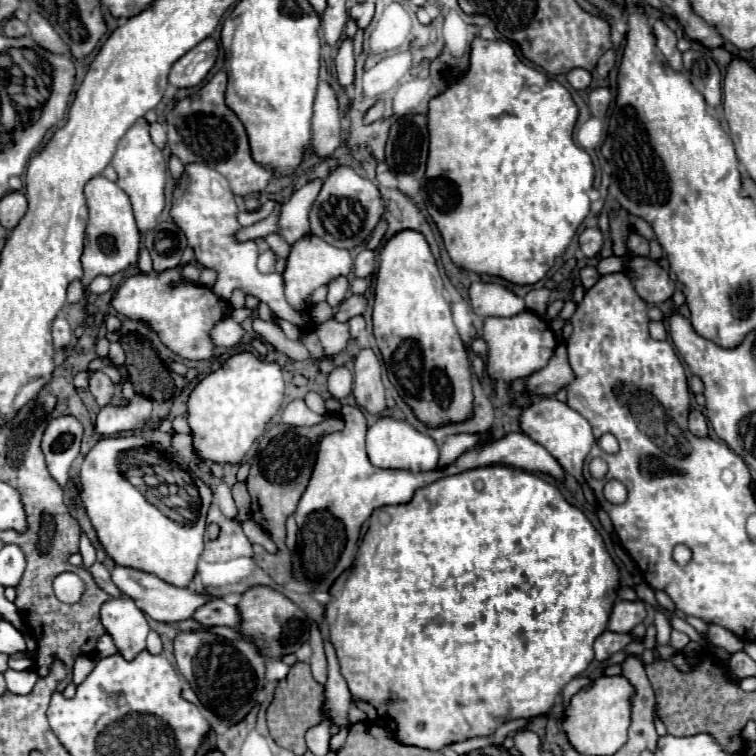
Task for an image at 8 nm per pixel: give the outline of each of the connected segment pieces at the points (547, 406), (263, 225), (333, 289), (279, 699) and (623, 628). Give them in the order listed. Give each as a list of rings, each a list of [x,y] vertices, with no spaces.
[[[555,397],[539,399],[533,405],[523,409],[521,429],[533,441],[541,443],[571,477],[575,477],[579,483],[585,483],[585,479],[581,475],[583,473],[583,461],[585,461],[587,453],[591,451],[591,445],[595,443],[595,439],[591,433],[591,425],[575,409],[571,409],[567,403],[557,401]]]
[[[275,207],[271,211],[269,217],[265,217],[263,221],[251,225],[251,227],[245,227],[245,233],[241,231],[239,233],[239,239],[257,239],[257,237],[265,237],[269,233],[275,233],[275,225],[279,225],[279,207]]]
[[[337,277],[335,281],[329,283],[327,301],[329,301],[331,305],[339,305],[339,303],[345,299],[347,291],[349,291],[349,281],[347,281],[347,277]]]
[[[303,661],[295,663],[285,681],[277,685],[275,699],[267,709],[267,725],[275,743],[293,751],[295,755],[303,755],[303,737],[307,729],[311,729],[321,721],[321,703],[323,703],[323,685],[313,681],[307,663]]]
[[[615,601],[609,617],[609,629],[615,633],[629,633],[643,619],[645,619],[643,601]]]

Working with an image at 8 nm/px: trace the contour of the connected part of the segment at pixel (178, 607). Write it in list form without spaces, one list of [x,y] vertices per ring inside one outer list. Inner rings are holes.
[[[115,565],[111,569],[111,579],[113,583],[121,589],[123,595],[131,597],[135,601],[135,605],[145,613],[149,615],[151,619],[155,621],[183,621],[183,619],[189,619],[197,607],[201,607],[203,603],[207,603],[211,597],[209,595],[197,595],[195,591],[191,589],[179,589],[179,587],[173,587],[165,581],[161,581],[159,577],[151,575],[151,573],[145,573],[145,571],[137,571],[137,569],[127,569],[127,567],[119,567]]]

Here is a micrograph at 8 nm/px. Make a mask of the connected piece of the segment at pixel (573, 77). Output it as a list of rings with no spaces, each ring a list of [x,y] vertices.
[[[573,69],[567,73],[567,81],[575,87],[575,89],[585,89],[591,83],[591,73],[585,69]]]

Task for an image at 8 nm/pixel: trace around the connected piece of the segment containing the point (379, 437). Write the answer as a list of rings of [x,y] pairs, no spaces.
[[[379,417],[375,425],[371,425],[367,431],[367,455],[369,455],[369,461],[379,469],[405,469],[411,473],[423,473],[437,467],[439,447],[431,437],[415,431],[405,421]]]

